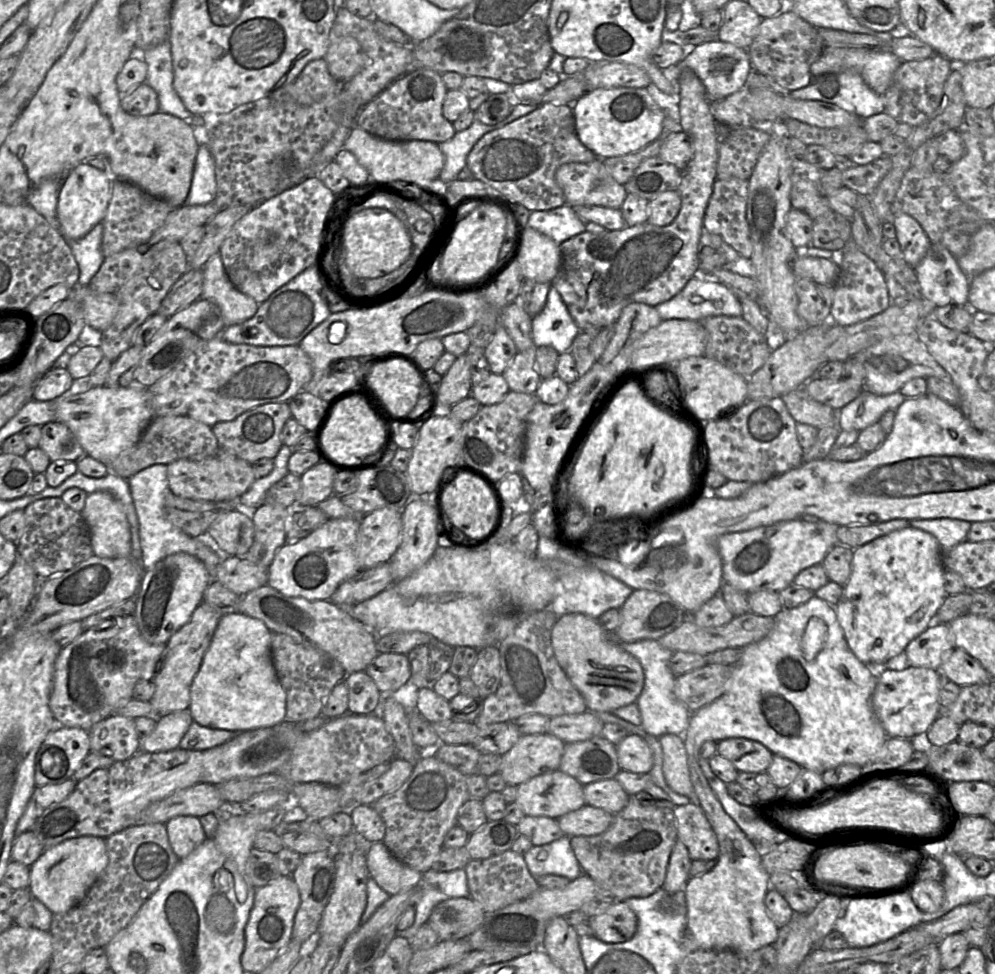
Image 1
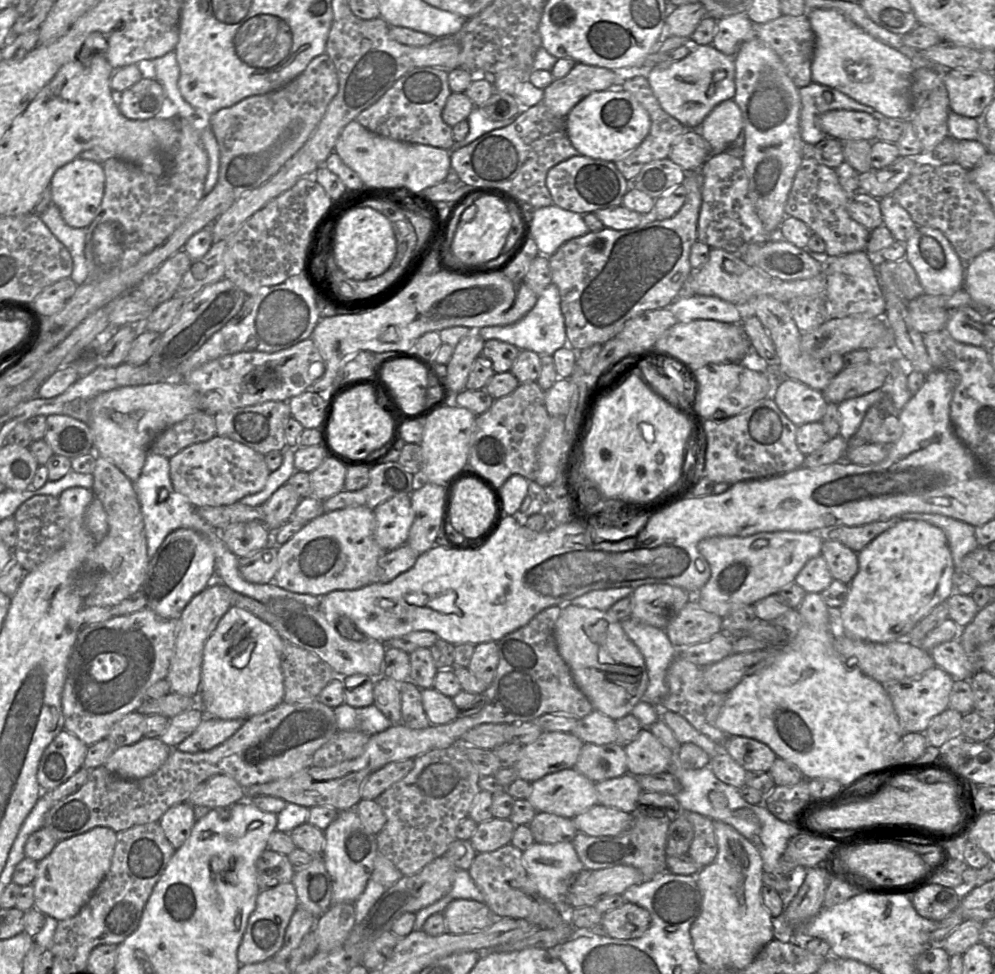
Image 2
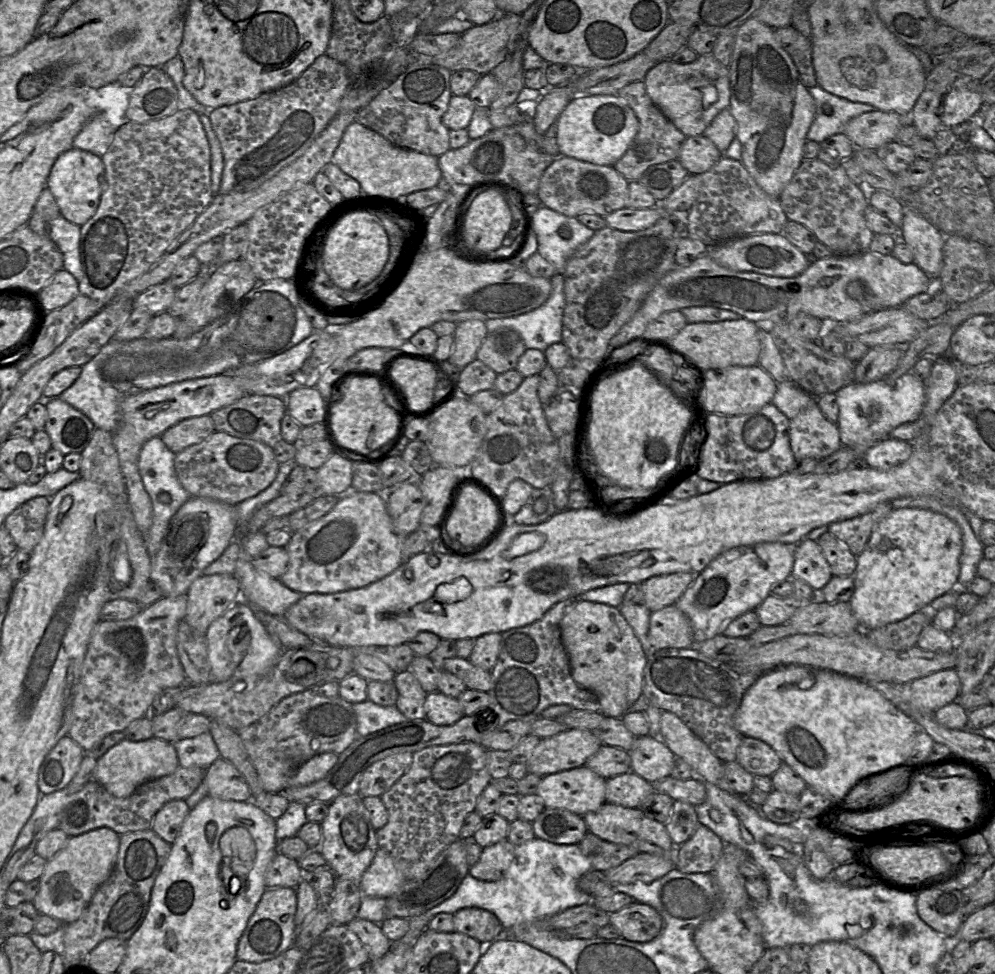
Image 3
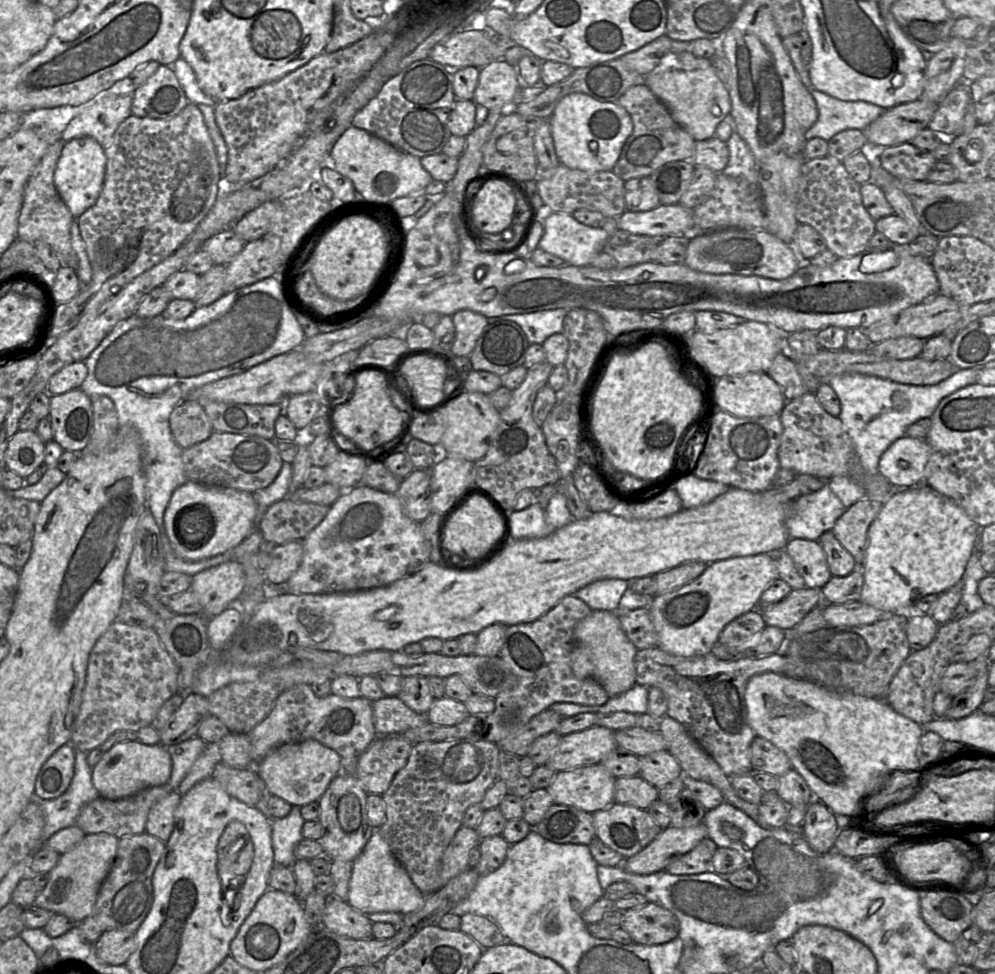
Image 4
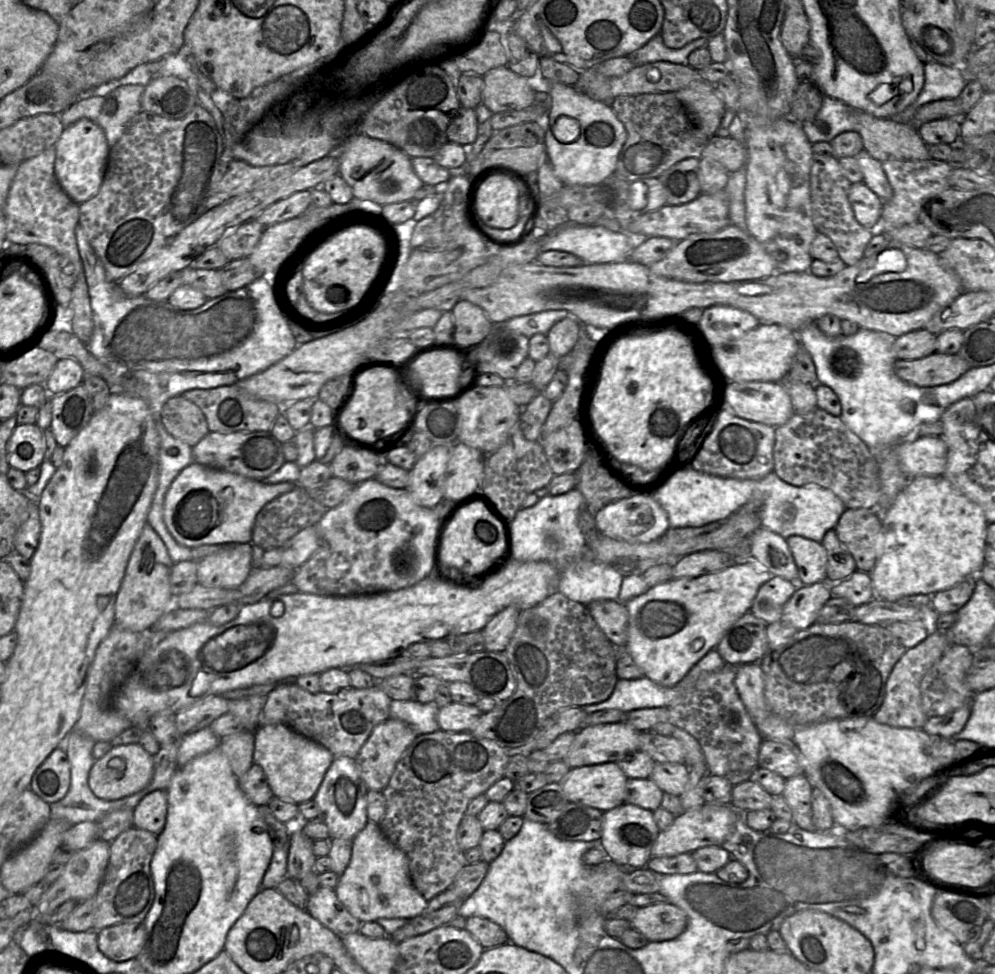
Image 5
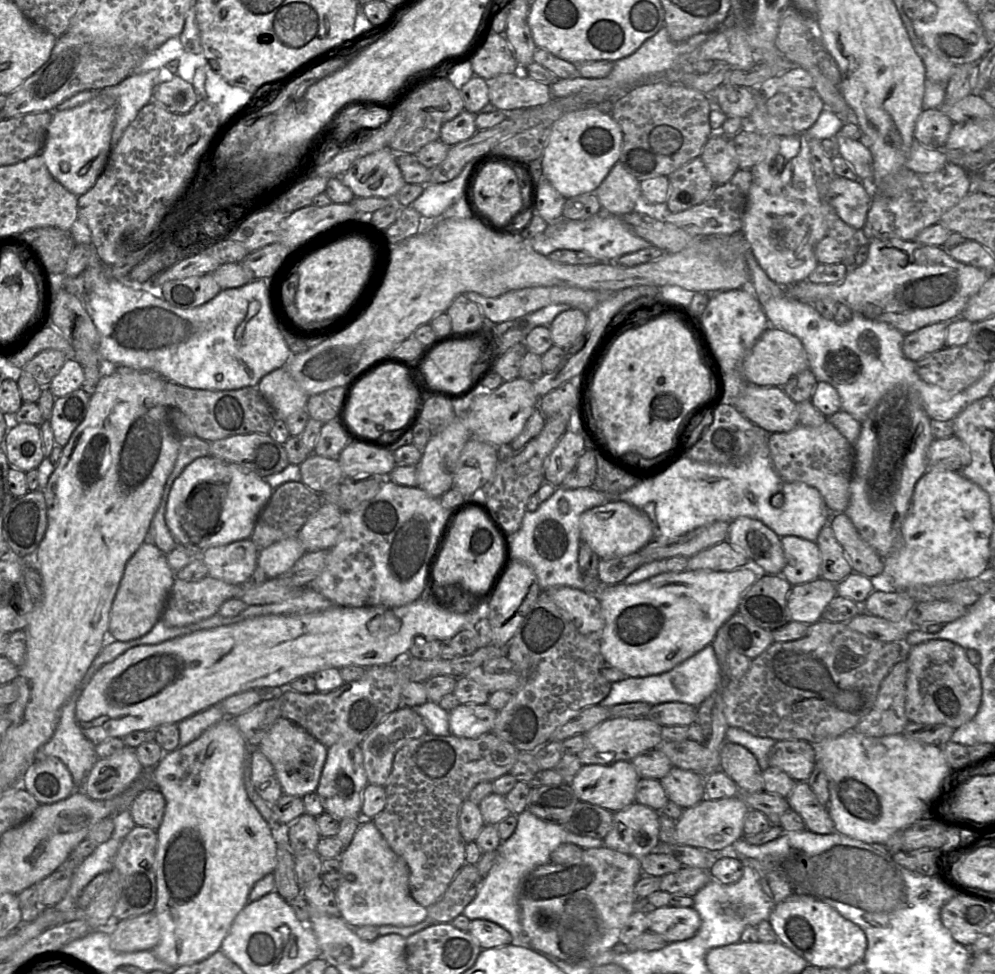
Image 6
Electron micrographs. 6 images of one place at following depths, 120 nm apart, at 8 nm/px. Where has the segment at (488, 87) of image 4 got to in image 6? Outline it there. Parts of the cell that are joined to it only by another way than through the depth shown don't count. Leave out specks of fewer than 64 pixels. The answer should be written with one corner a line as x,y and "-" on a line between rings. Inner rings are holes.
520,72
501,74
487,81
489,100
496,110
525,109
553,99
549,85

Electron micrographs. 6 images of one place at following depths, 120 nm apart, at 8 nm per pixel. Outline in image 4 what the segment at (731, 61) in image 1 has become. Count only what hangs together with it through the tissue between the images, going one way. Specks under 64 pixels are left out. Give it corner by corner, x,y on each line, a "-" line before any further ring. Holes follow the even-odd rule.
667,65
645,75
644,84
667,107
672,118
695,141
715,136
718,124
731,112
731,99
727,86
718,78
713,66
706,69
682,70
675,65

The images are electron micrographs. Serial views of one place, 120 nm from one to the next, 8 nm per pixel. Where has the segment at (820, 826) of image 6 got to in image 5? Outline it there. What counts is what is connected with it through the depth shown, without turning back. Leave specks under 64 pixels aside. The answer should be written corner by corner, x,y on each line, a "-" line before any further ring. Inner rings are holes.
801,774
786,779
782,793
792,809
794,825
810,832
817,831
813,822
812,790
808,778

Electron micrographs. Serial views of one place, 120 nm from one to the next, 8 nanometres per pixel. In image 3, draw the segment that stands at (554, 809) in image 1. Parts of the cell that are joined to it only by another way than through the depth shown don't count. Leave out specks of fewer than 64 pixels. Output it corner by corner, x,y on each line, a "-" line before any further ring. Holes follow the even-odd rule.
581,766
542,777
536,794
542,798
545,808
565,809
583,817
606,802
606,780
588,767

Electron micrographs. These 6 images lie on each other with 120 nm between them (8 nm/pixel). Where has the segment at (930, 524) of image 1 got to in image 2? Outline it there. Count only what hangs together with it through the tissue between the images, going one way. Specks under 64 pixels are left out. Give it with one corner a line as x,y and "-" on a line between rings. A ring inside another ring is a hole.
904,513
896,515
901,520
922,520
943,530
948,540
953,563
961,569
965,555
979,547
975,537
975,527
963,521
940,514

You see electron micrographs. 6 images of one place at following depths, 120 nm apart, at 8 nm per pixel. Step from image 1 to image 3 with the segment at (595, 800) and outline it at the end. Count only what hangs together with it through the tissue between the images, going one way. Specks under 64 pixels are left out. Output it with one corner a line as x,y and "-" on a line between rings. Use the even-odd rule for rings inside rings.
632,771
606,780
606,802
627,808
637,808
655,792
653,784

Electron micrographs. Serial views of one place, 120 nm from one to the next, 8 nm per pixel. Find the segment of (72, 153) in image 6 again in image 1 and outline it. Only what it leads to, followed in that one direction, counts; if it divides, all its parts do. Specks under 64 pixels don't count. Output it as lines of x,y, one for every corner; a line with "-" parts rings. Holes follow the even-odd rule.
84,162
70,170
67,178
61,183
57,203
58,230
65,239
80,239
102,222
111,198
112,182
113,178
106,172

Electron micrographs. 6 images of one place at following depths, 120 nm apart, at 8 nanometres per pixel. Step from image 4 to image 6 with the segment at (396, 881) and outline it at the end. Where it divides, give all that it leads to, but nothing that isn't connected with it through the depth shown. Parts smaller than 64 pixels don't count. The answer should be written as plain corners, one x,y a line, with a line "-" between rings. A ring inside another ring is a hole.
360,819
352,841
344,848
341,856
342,882
335,890
340,917
352,928
364,925
412,926
427,918
427,908
418,904
409,889
409,868
405,860
388,845
370,819

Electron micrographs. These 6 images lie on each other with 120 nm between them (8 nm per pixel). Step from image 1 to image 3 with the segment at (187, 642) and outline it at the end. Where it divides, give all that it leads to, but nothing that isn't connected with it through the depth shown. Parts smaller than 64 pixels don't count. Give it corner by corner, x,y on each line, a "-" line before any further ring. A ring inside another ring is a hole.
234,574
201,575
187,592
185,621
205,634
210,624
241,598
241,586

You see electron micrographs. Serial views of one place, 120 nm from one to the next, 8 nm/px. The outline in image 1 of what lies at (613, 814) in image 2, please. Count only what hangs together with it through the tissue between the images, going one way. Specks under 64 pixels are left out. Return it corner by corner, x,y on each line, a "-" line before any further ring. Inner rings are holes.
585,804
556,819
564,836
595,836
606,831
612,824
614,815
601,808

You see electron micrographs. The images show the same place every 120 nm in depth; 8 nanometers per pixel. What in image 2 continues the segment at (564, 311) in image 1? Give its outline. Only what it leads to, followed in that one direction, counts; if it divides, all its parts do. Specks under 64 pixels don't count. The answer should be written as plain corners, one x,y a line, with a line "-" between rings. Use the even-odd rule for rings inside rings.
553,283
538,295
535,306
519,321
510,325
483,327
476,331
485,341
497,339
512,344
520,350
533,351
540,356
553,356
558,349
568,345
565,319
561,311
561,296

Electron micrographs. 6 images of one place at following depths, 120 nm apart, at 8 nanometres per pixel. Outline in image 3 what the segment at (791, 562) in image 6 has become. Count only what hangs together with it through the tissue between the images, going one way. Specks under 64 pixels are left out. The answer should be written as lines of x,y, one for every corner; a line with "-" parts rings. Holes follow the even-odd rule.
805,538
794,546
792,576
803,580
815,591
821,591
821,589
830,581
833,575
817,541

